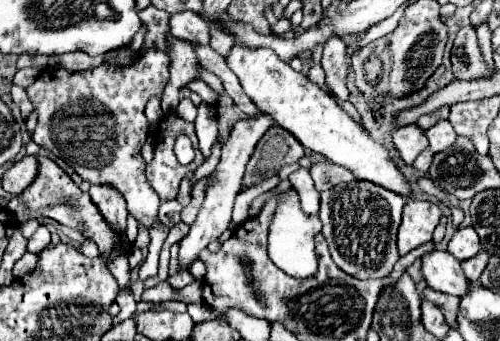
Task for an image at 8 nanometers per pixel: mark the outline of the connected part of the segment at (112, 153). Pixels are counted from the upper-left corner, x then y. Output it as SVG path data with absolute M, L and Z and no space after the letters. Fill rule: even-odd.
M147 49L147 51L141 51L131 65L123 65L123 67L121 67L121 65L109 65L109 63L103 63L103 65L93 67L93 69L85 69L85 71L67 71L67 69L63 69L63 67L47 67L45 71L39 73L39 77L35 79L35 83L27 87L27 95L29 95L29 101L33 103L33 111L37 111L37 127L35 127L33 135L31 135L33 141L35 141L37 145L41 145L43 149L49 149L53 155L65 159L65 161L67 161L83 179L87 179L89 183L105 183L105 181L107 181L107 183L113 183L113 187L117 187L117 189L125 195L127 211L129 211L131 215L135 215L137 221L145 223L147 227L151 227L151 225L157 221L159 197L157 197L157 193L149 187L149 183L145 181L145 163L143 163L143 159L141 159L141 155L139 155L139 151L141 151L141 147L143 147L143 143L145 143L145 139L147 139L147 119L145 119L143 109L145 109L145 105L147 105L147 101L149 101L151 97L161 97L161 95L163 95L163 89L165 89L167 81L169 81L169 55L165 55L165 51L161 51L161 49L157 49L157 51L155 51L155 49Z

